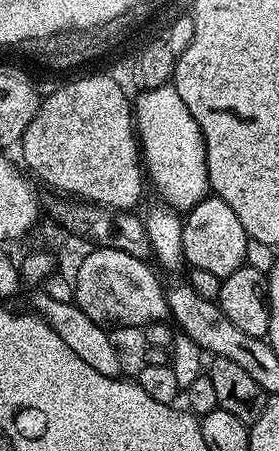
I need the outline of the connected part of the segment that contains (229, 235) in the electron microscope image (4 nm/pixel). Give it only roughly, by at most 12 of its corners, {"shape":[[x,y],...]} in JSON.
{"shape":[[208,196],[183,218],[191,268],[228,278],[247,262],[247,233]]}

